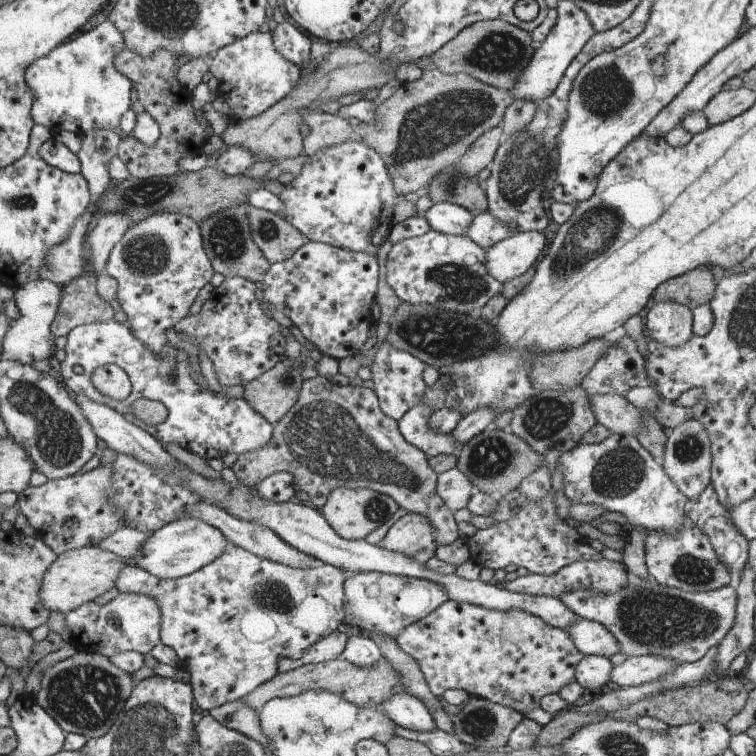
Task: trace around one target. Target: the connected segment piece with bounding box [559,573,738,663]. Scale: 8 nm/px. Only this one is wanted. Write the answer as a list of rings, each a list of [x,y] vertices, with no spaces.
[[[629,573],[628,584],[614,594],[598,594],[592,590],[582,590],[574,583],[568,584],[569,592],[559,596],[563,602],[582,619],[596,621],[607,627],[620,642],[620,653],[628,657],[654,654],[664,656],[678,663],[693,663],[706,656],[708,650],[719,645],[735,625],[738,608],[738,592],[730,584],[708,592],[684,592],[677,588],[662,586],[652,577],[642,580]]]

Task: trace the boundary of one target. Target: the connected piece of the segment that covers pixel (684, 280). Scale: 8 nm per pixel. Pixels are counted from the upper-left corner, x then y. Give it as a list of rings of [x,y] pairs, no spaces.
[[[695,268],[679,277],[663,282],[655,290],[654,302],[677,302],[694,310],[697,306],[709,304],[715,296],[718,281],[711,270]]]

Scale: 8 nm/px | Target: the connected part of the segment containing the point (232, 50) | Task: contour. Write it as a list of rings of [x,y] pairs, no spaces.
[[[248,34],[231,45],[224,46],[208,61],[209,71],[218,81],[219,96],[226,96],[230,103],[232,121],[259,117],[276,105],[295,88],[299,78],[304,78],[304,66],[298,66],[290,59],[284,58],[276,46],[274,34]]]

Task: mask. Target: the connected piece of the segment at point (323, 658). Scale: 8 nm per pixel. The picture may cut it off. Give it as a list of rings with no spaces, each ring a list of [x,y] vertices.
[[[335,631],[326,638],[322,638],[316,642],[314,646],[308,649],[308,652],[304,654],[302,658],[293,660],[280,660],[279,672],[290,672],[290,670],[296,670],[300,666],[306,666],[310,664],[318,664],[328,662],[338,657],[344,652],[347,646],[346,634]]]

